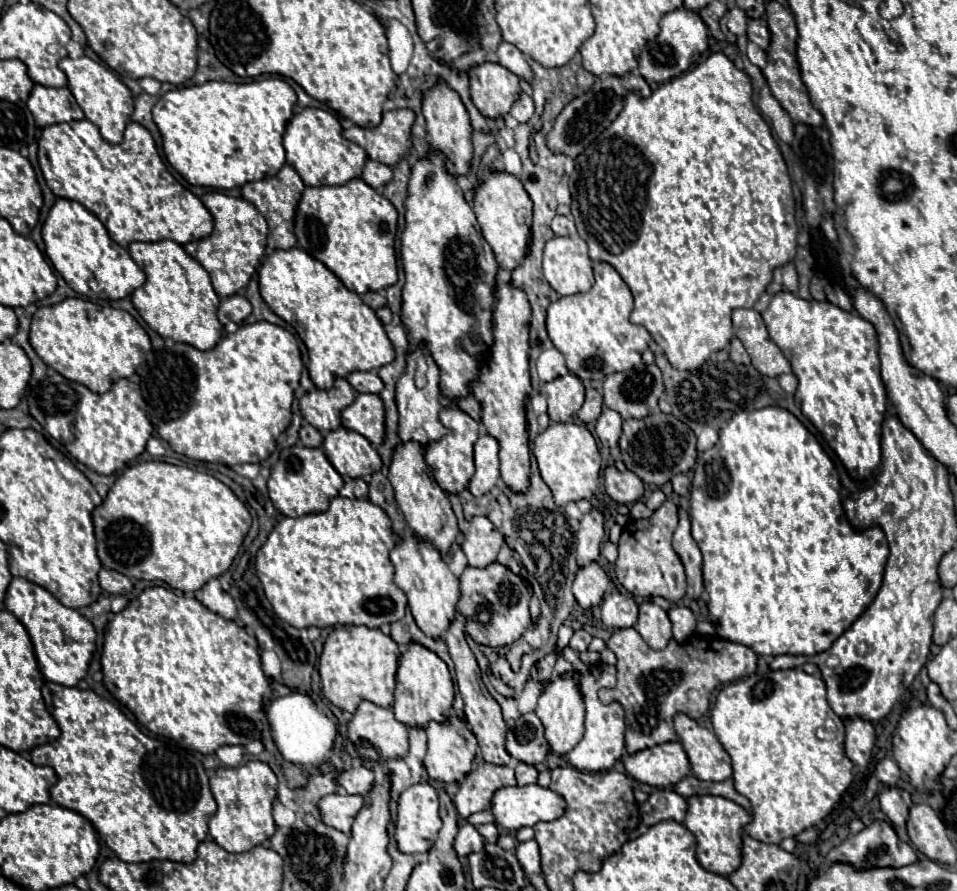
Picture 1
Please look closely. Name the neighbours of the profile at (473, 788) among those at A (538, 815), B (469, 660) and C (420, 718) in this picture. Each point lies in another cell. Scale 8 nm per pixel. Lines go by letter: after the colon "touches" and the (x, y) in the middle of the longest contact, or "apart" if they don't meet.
A: touches (497, 790)
B: touches (495, 763)
C: apart

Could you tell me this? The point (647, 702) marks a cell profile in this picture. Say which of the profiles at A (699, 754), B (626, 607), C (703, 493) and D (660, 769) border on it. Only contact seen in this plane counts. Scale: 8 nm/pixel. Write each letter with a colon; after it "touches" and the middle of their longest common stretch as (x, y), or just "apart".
A: touches (673, 721)
B: touches (623, 627)
C: touches (738, 643)
D: touches (650, 746)

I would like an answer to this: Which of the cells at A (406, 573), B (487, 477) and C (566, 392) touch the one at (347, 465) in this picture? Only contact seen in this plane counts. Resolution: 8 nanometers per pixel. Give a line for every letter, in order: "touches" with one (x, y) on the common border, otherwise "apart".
A: apart
B: apart
C: apart

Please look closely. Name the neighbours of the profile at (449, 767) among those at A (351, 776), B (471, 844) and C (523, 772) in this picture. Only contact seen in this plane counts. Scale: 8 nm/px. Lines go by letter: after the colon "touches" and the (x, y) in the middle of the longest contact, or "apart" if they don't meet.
A: apart
B: apart
C: apart

